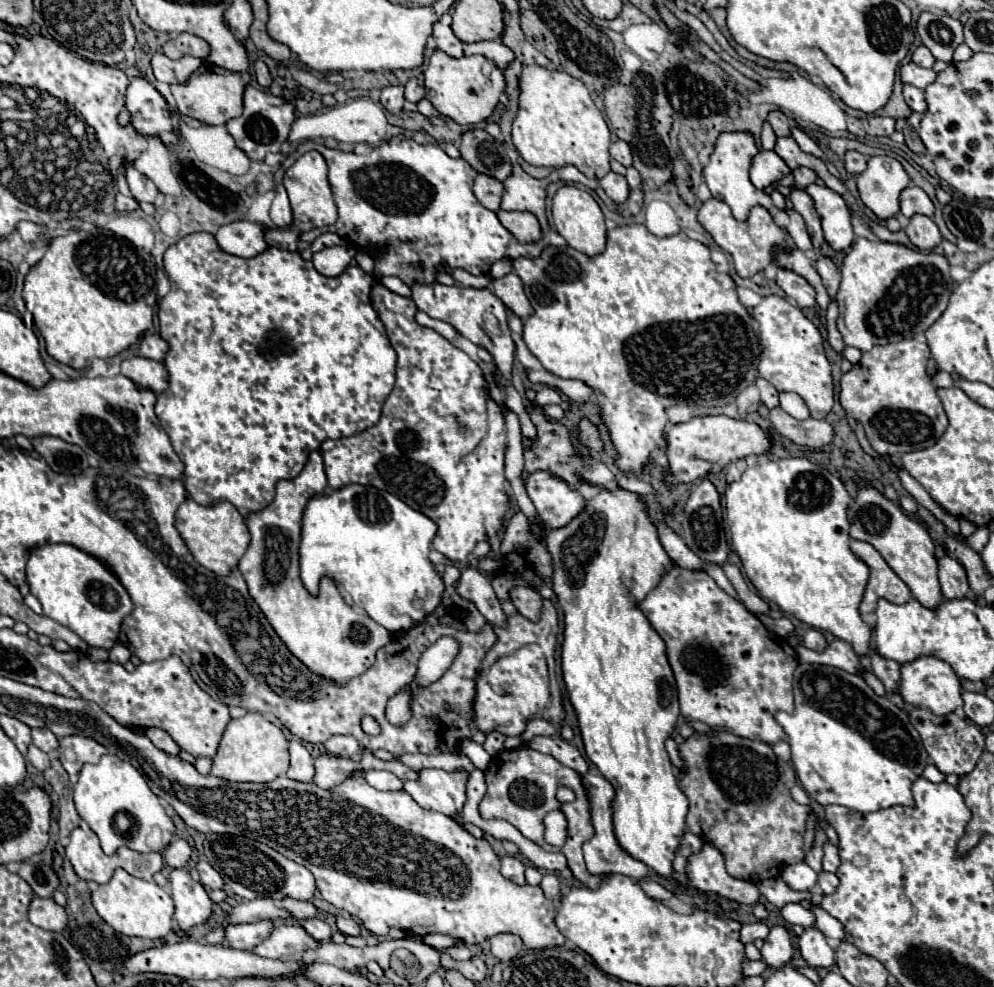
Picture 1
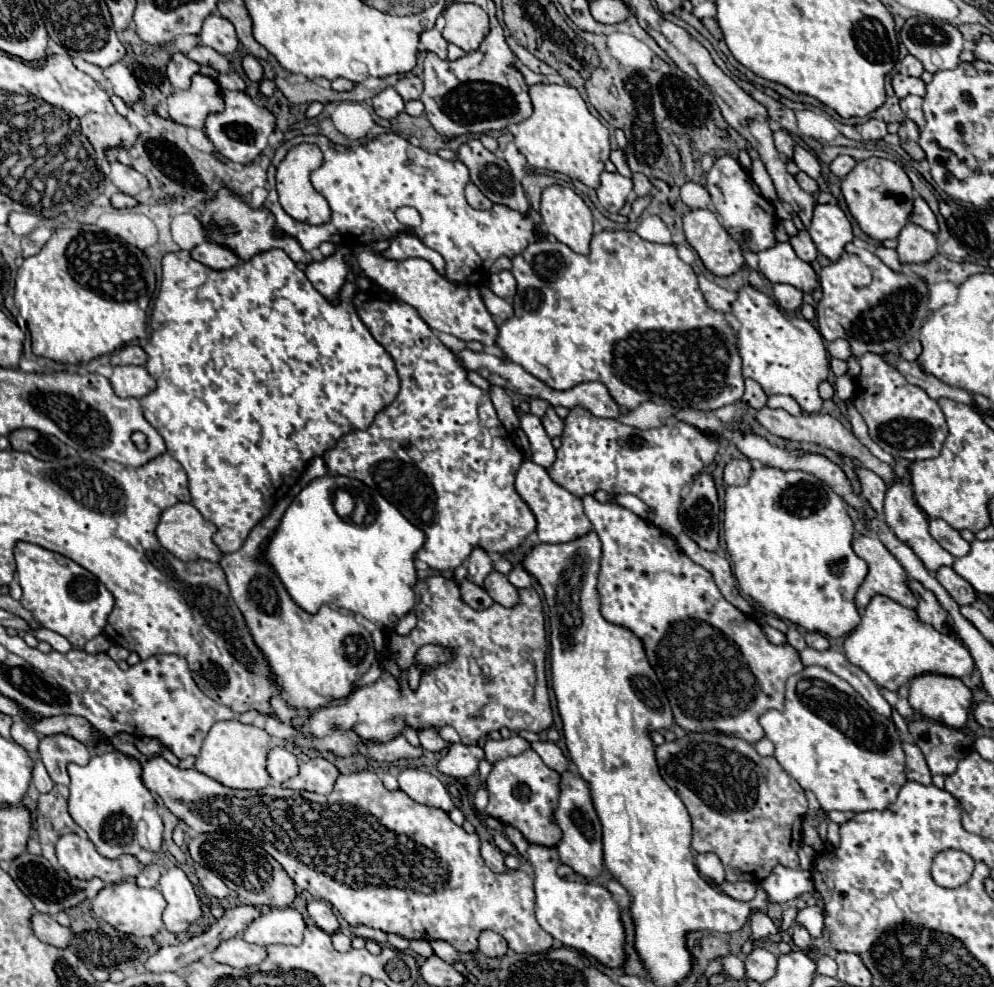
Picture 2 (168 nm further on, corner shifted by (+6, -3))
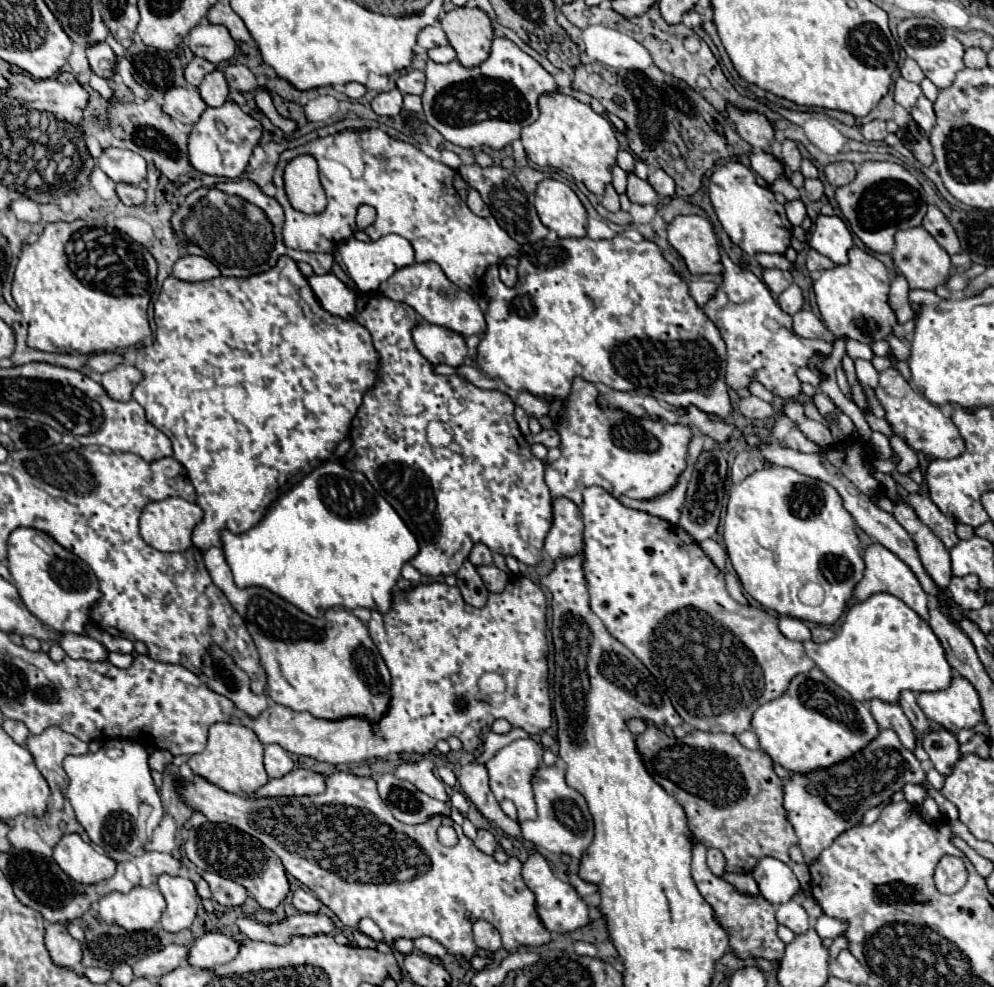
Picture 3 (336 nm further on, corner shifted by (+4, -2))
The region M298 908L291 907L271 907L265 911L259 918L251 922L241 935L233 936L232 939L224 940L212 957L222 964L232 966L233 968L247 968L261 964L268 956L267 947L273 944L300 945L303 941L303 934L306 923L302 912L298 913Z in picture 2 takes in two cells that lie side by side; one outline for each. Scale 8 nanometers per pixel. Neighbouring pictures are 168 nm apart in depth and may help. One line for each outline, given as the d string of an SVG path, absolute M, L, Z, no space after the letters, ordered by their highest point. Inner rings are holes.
M271 907L244 930L243 940L268 947L273 944L300 945L306 923L298 908Z
M243 935L233 936L232 939L224 940L212 957L222 964L233 968L247 968L261 964L268 956L267 947L250 944L243 940Z

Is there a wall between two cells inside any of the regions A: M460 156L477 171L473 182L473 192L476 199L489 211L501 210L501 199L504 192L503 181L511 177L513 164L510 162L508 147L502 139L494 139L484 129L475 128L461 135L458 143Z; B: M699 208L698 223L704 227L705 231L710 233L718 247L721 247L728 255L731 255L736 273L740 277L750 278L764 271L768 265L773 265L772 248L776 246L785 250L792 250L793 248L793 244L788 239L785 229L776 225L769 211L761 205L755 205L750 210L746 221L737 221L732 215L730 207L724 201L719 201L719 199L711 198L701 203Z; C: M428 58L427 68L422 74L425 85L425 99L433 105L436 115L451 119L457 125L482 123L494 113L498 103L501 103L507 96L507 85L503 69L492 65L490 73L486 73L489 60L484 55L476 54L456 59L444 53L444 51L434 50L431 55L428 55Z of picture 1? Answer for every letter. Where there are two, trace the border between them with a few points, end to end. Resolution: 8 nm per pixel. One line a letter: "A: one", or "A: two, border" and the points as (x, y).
A: two, border (477, 174), (488, 174), (502, 182)
B: one
C: one

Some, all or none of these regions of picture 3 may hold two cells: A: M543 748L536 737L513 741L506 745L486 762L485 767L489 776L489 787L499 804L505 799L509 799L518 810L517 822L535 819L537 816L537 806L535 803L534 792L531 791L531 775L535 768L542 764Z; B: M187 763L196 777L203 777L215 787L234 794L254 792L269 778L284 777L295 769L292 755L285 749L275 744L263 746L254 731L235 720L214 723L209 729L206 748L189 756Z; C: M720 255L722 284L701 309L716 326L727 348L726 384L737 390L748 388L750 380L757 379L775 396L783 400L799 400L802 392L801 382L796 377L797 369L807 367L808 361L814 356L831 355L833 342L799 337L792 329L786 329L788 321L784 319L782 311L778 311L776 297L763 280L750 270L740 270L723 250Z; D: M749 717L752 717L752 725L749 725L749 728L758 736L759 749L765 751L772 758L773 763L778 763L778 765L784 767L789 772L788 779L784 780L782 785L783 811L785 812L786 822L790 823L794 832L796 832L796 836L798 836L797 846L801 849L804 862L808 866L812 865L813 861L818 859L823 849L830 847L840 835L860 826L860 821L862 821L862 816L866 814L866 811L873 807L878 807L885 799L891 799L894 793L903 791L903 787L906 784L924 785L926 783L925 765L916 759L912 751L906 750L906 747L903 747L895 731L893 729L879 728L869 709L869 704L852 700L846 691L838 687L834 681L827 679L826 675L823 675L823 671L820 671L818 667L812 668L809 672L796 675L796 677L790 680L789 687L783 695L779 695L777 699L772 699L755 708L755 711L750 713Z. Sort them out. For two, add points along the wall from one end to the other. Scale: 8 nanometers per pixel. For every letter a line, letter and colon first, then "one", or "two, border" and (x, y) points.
A: one
B: two, border (263, 746), (262, 766), (268, 778)
C: one
D: two, border (879, 728), (864, 746), (850, 756), (827, 766), (813, 767), (809, 771), (789, 772)

